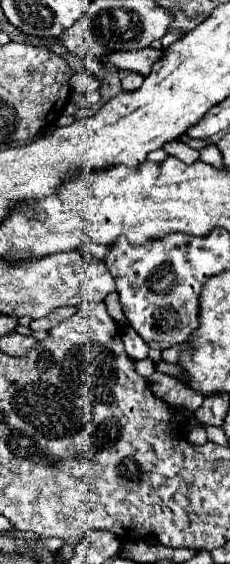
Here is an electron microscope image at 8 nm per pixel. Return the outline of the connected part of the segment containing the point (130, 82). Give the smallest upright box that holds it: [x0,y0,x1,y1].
[122,73,144,91]

